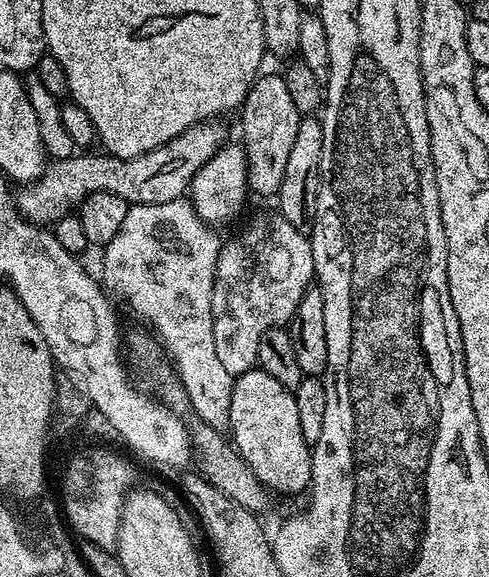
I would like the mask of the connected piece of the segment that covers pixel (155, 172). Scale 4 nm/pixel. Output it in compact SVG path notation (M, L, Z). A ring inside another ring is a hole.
M199 122L194 127L184 130L184 134L172 138L164 146L160 146L156 150L148 150L136 158L120 158L109 154L101 154L102 156L75 154L63 160L47 163L41 177L30 183L23 183L18 188L20 189L19 192L17 189L16 203L18 211L31 224L50 226L62 216L71 215L89 196L101 192L116 194L116 198L124 198L129 205L159 204L160 202L181 200L187 195L190 183L193 182L193 176L197 171L227 143L226 128L218 123L222 122Z

